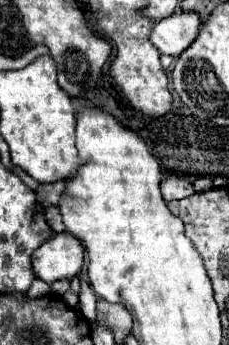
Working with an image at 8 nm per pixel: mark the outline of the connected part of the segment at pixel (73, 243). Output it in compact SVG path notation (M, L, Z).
M58 233L46 239L32 253L32 267L36 277L52 285L62 277L74 277L84 261L82 243L70 233Z

